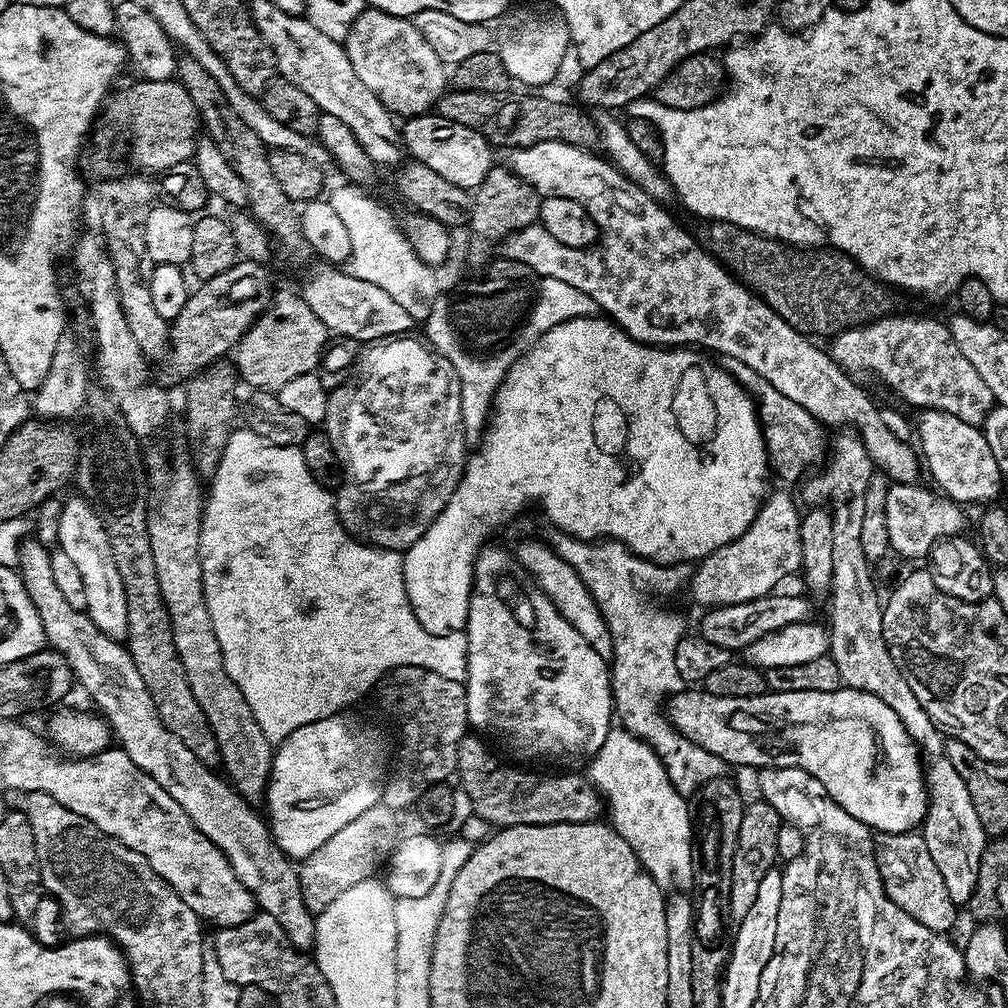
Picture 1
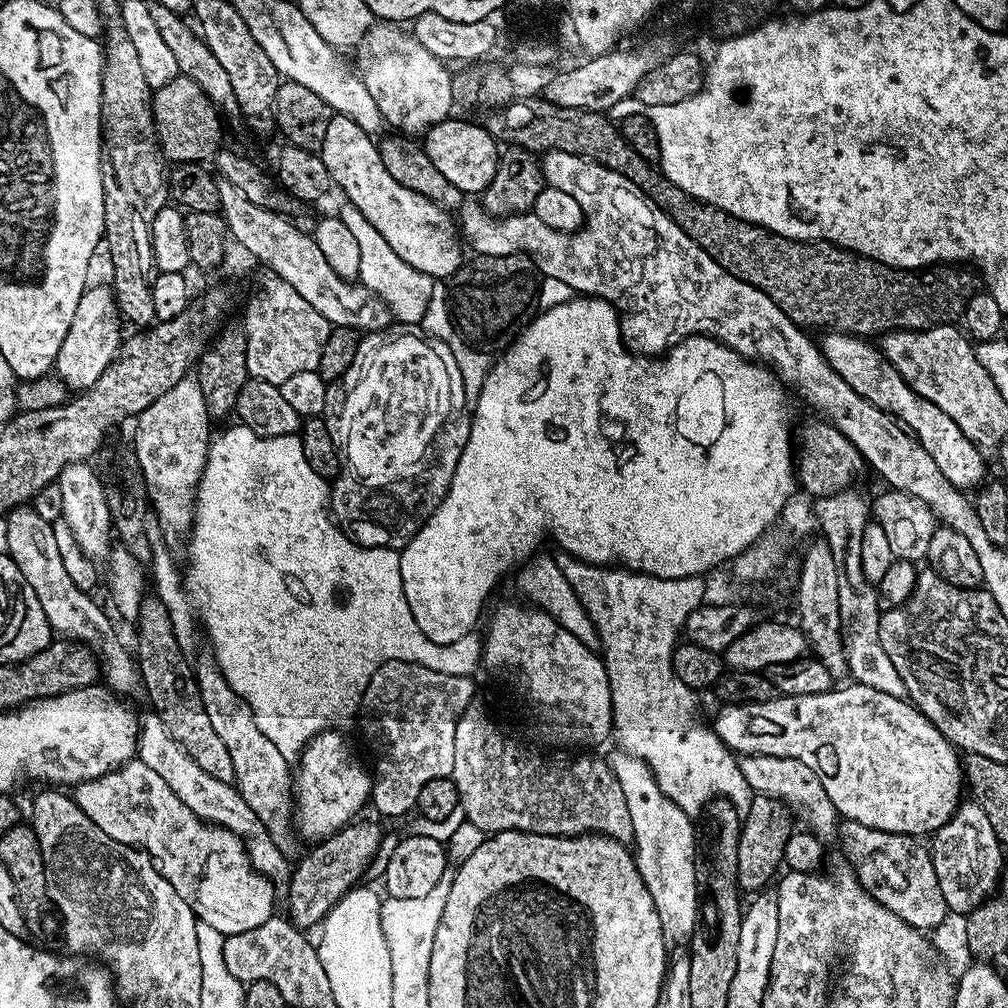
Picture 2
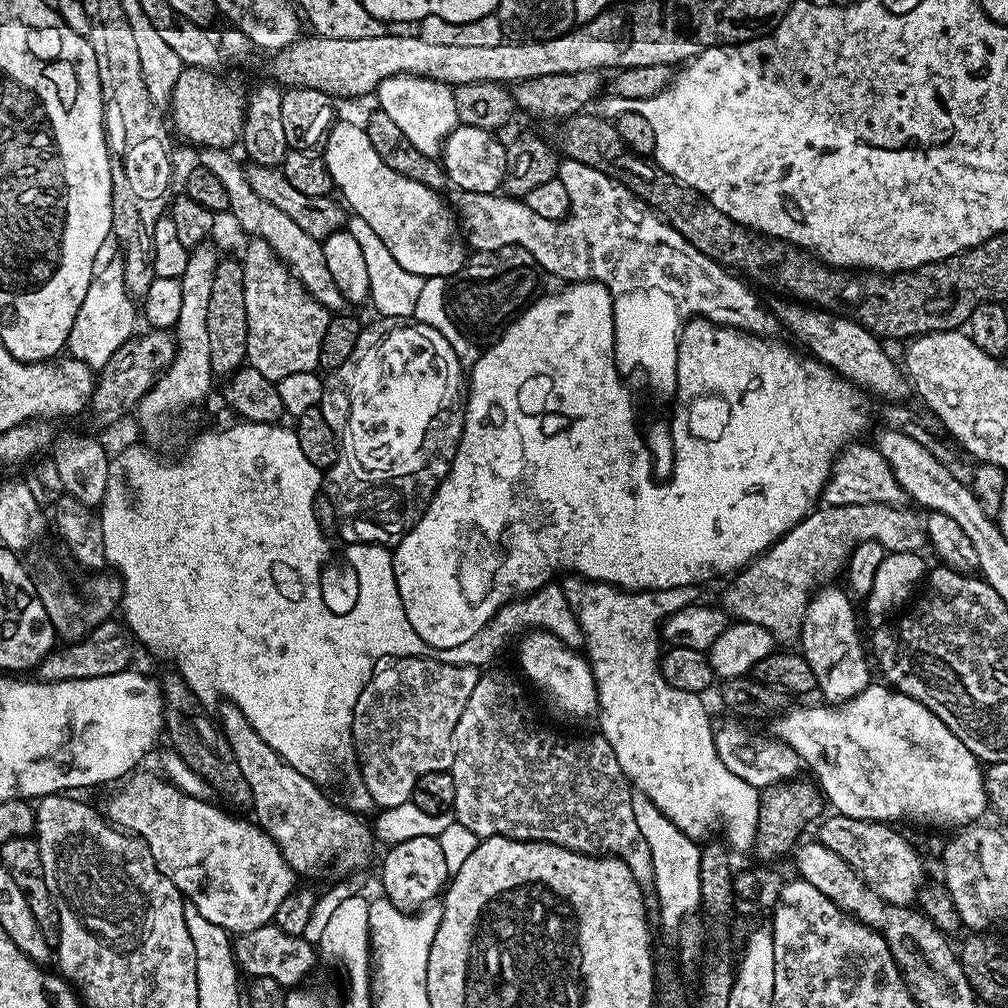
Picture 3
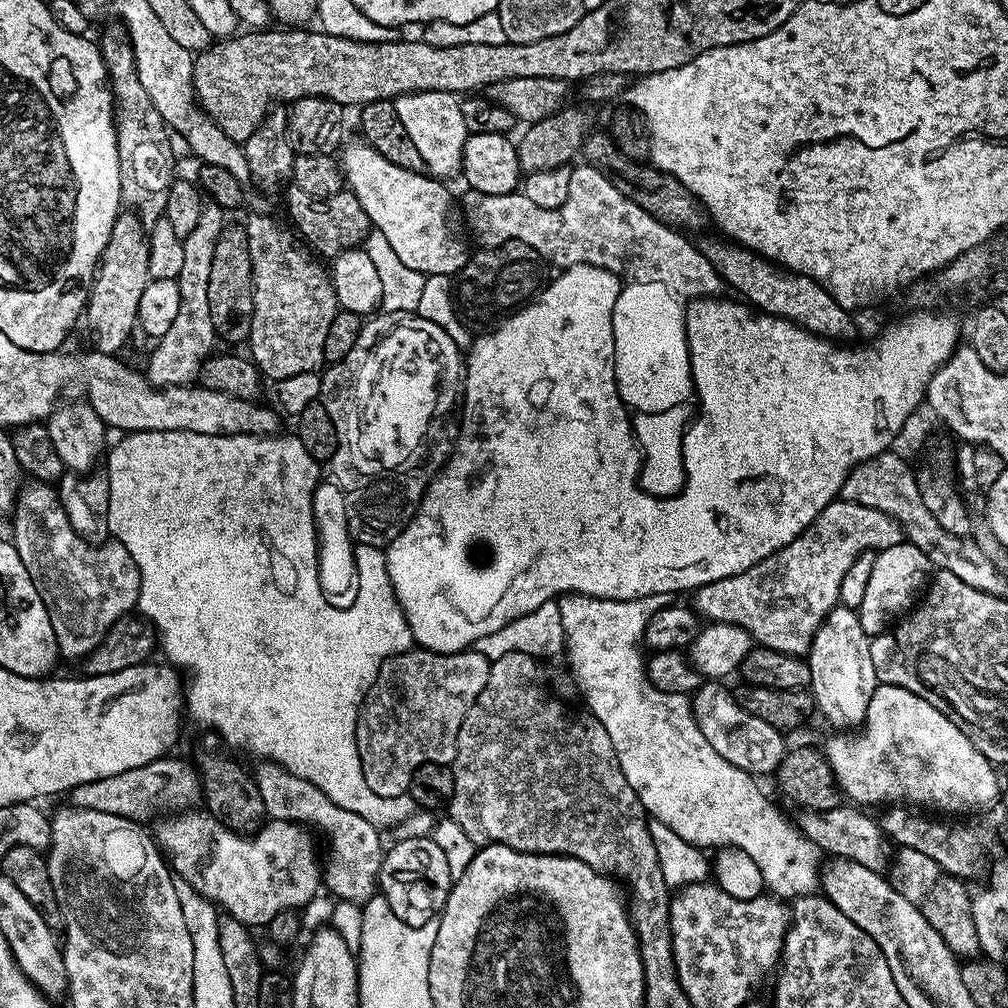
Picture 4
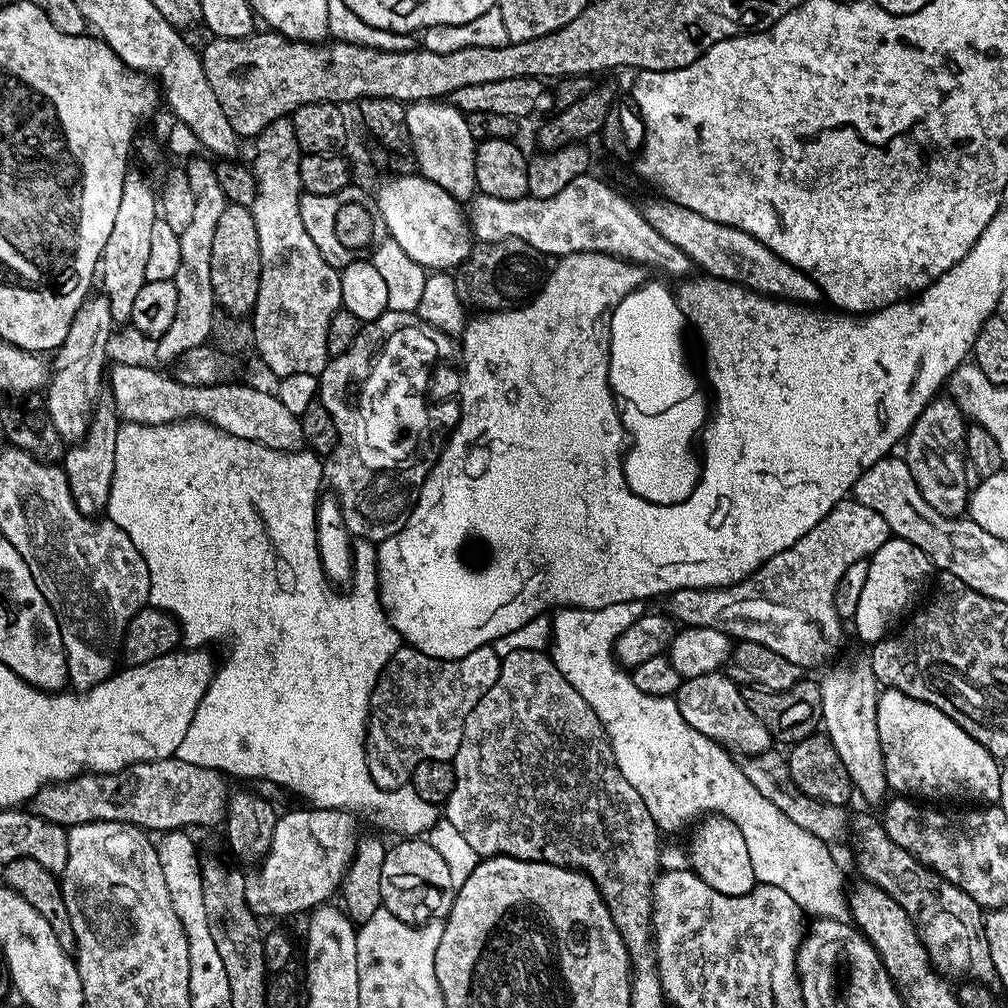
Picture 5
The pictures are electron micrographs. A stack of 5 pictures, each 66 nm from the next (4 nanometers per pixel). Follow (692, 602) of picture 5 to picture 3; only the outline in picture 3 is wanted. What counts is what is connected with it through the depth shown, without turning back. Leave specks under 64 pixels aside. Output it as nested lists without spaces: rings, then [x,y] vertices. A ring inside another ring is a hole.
[[[855,504],[854,506],[820,506],[808,513],[762,556],[756,557],[751,564],[740,569],[731,577],[732,585],[724,592],[723,607],[733,617],[750,622],[754,626],[762,626],[770,630],[777,641],[795,641],[804,625],[804,615],[808,602],[814,595],[814,589],[821,583],[823,576],[832,576],[847,565],[852,549],[863,540],[882,542],[885,553],[920,552],[926,544],[924,520],[919,511],[908,506],[895,504]]]

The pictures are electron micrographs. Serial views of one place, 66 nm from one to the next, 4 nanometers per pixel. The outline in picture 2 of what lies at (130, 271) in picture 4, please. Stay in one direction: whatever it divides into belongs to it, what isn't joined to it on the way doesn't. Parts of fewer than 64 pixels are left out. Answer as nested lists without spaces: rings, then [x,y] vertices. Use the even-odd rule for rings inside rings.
[[[91,285],[85,289],[84,295],[79,299],[78,307],[74,312],[62,347],[56,355],[55,375],[67,389],[81,392],[89,388],[102,376],[103,370],[110,364],[122,343],[118,307],[115,293],[109,286]]]

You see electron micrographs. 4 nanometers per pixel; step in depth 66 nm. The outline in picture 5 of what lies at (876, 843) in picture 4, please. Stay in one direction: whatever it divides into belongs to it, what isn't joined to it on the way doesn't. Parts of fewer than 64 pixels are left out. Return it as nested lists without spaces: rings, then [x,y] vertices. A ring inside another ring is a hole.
[[[776,750],[763,752],[758,758],[748,758],[743,761],[742,767],[746,778],[754,782],[754,786],[762,794],[762,798],[770,798],[786,818],[802,826],[804,830],[810,830],[812,834],[825,842],[840,840],[848,832],[848,808],[839,804],[823,804],[820,800],[810,798],[796,785],[794,778],[788,769],[787,759],[779,756]]]

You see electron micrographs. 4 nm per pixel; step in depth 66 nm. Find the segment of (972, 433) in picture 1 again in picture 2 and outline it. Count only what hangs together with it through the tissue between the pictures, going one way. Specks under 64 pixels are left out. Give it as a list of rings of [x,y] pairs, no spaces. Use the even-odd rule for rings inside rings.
[[[827,331],[823,336],[825,337],[818,342],[820,352],[830,362],[831,368],[856,393],[862,394],[862,398],[878,406],[884,413],[890,413],[903,427],[908,428],[954,487],[961,490],[975,489],[985,481],[986,462],[983,451],[966,438],[954,418],[916,394],[875,343],[845,332]]]

